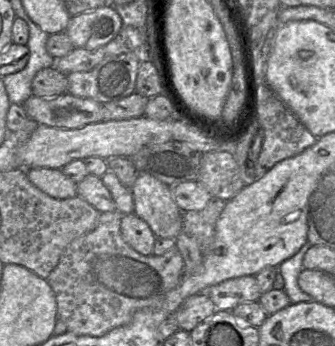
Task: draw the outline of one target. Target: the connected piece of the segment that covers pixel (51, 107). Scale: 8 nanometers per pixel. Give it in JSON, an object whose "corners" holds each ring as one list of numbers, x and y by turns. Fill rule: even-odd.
{"corners":[[66,93,51,98,31,95,22,106,39,125,78,129,102,121,102,104,91,98]]}

